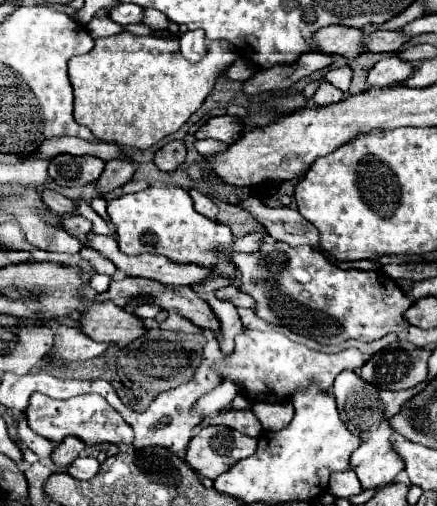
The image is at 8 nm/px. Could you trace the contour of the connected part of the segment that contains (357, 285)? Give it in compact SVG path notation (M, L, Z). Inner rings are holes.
M271 239L261 243L261 249L263 251L255 253L235 253L231 257L231 263L237 269L239 289L255 299L255 313L267 323L283 325L293 333L319 341L321 345L337 345L347 339L375 341L385 337L387 333L403 331L409 325L405 319L405 311L413 305L413 301L399 289L393 279L381 275L379 271L335 267L329 259L323 257L323 253L307 245L293 249L287 243Z

